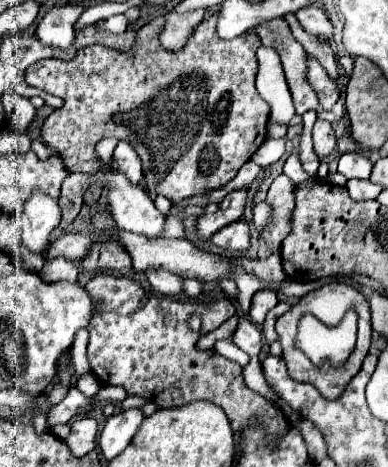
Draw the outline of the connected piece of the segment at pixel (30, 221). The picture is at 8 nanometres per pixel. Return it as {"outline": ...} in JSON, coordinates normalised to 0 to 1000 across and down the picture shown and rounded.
{"outline":[[[88,411],[62,441],[52,463],[57,471],[57,510],[72,535],[108,544],[129,522],[129,497],[155,480],[160,450],[139,424],[108,411]]]}

